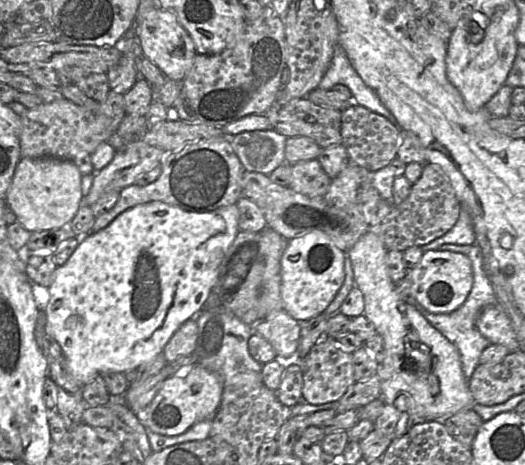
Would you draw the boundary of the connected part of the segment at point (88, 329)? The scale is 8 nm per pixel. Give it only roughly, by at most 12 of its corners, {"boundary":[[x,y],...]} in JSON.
{"boundary":[[236,204],[81,237],[43,311],[83,386],[203,310]]}

